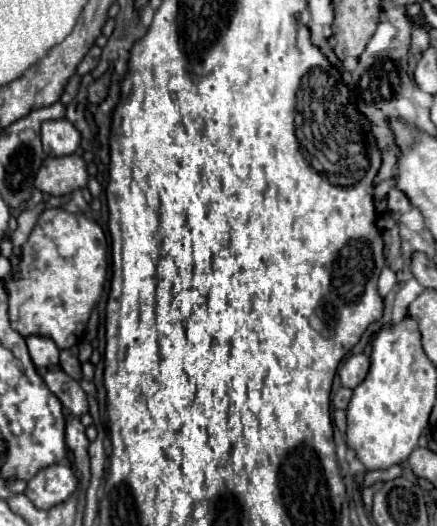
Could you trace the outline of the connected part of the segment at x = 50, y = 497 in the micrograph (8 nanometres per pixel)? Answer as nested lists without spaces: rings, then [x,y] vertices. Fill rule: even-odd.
[[[50,465],[40,469],[26,487],[26,497],[36,509],[52,509],[66,501],[76,489],[76,475],[68,465]]]

